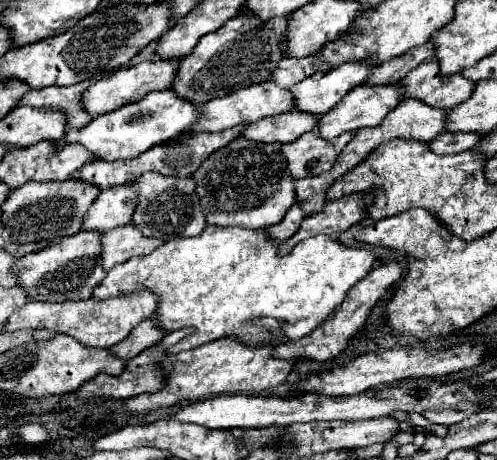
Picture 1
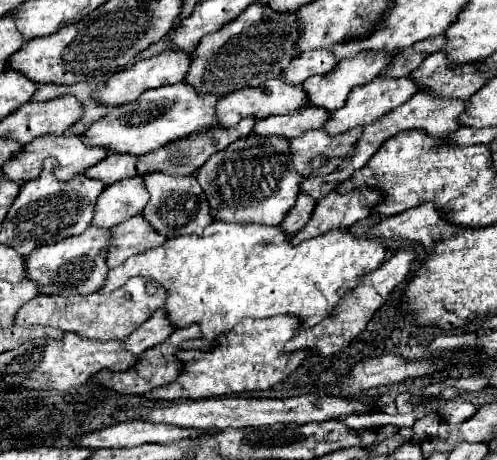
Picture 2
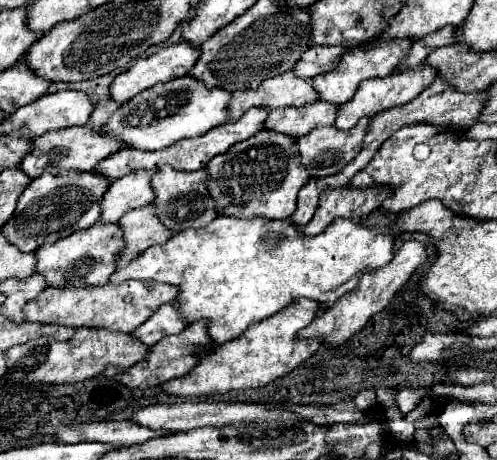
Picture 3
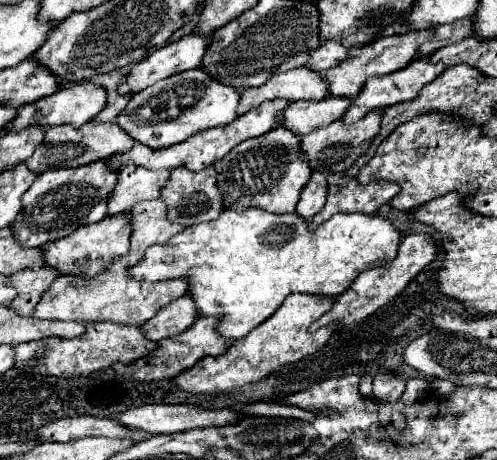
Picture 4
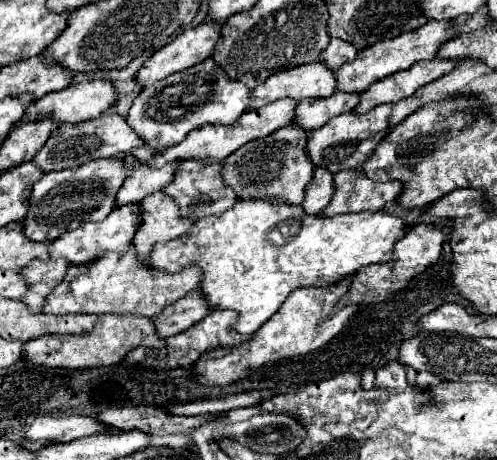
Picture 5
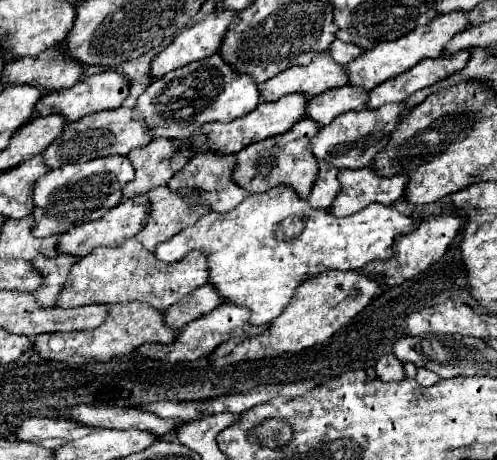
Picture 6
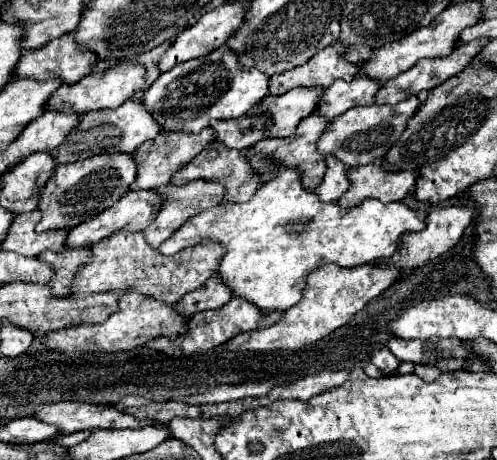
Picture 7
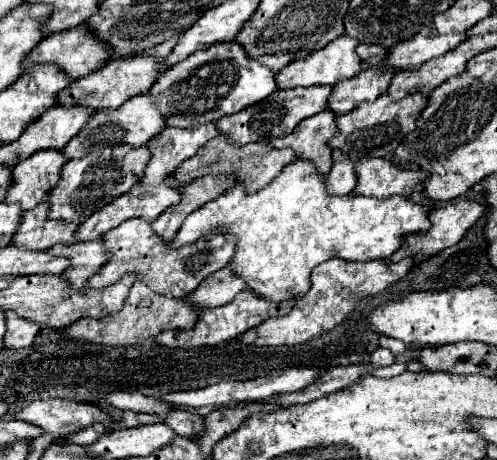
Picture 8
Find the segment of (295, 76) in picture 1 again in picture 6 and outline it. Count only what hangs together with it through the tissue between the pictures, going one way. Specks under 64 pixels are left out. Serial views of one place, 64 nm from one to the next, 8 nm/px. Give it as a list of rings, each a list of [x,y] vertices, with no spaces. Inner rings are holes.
[[[334,40],[332,42],[332,48],[330,48],[330,54],[332,58],[338,62],[338,64],[350,64],[354,62],[364,50],[358,48],[356,44],[344,44],[342,40]]]

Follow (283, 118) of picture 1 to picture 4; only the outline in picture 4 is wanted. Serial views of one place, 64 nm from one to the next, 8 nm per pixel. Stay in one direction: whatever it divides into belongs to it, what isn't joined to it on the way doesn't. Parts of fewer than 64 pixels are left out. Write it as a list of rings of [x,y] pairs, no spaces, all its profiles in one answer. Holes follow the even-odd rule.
[[[326,96],[324,100],[298,100],[292,102],[284,112],[284,124],[288,130],[304,136],[312,130],[328,126],[332,120],[338,120],[346,114],[354,98],[346,96]]]

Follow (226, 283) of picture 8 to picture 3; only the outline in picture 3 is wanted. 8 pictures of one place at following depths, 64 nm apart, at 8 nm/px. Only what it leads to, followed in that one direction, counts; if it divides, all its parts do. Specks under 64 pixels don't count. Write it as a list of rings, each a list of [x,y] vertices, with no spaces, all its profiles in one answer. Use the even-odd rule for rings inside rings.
[[[168,302],[160,306],[150,320],[146,320],[140,328],[134,330],[134,334],[146,344],[154,346],[160,342],[164,336],[170,334],[180,334],[186,328],[186,322],[180,316],[180,308],[174,302]]]

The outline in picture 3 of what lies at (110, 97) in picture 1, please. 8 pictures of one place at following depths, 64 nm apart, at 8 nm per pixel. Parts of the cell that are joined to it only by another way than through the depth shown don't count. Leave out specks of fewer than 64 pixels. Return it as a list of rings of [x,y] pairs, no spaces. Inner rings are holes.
[[[180,40],[178,44],[166,46],[160,52],[138,60],[132,68],[122,72],[110,86],[112,98],[126,102],[156,82],[168,82],[172,78],[184,76],[198,62],[200,48],[192,42]]]

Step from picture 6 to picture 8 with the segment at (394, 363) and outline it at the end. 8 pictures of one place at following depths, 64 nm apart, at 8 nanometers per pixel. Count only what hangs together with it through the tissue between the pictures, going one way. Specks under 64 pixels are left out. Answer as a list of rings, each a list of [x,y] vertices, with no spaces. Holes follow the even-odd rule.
[[[378,348],[378,350],[374,350],[372,352],[372,356],[370,356],[370,362],[374,362],[374,364],[380,364],[380,366],[390,366],[394,360],[392,360],[392,352],[388,350],[388,348]]]

